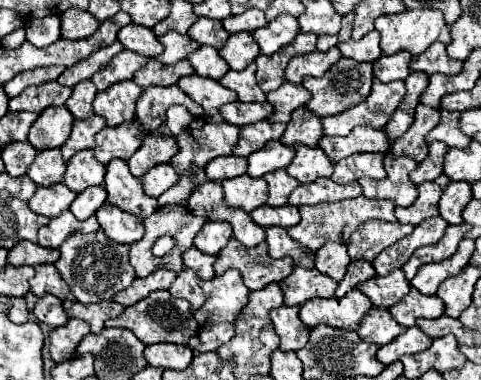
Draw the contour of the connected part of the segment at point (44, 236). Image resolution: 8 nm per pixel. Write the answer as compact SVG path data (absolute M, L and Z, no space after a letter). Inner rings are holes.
M66 210L38 230L38 244L46 246L46 248L60 248L62 242L68 236L72 236L74 232L96 232L98 228L100 228L100 224L96 220L96 216L80 222L74 218L74 214L70 210Z

